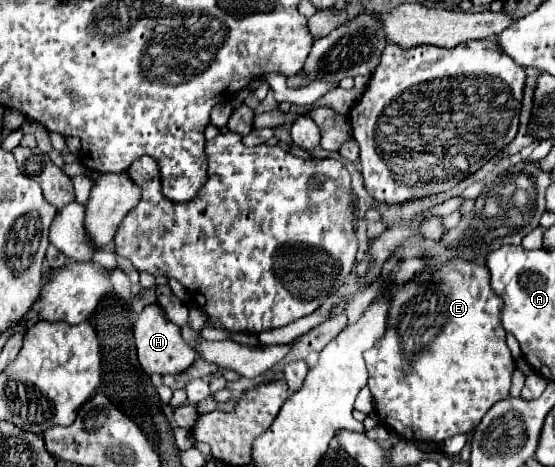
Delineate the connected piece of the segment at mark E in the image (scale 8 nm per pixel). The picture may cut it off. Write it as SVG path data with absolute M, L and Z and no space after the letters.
M448 261L444 265L436 265L436 267L430 267L430 269L436 269L436 271L424 271L414 281L410 281L404 289L396 291L392 307L390 307L384 339L372 351L364 353L364 361L368 365L368 373L370 373L368 387L372 391L374 409L376 409L376 415L378 415L380 423L384 423L388 429L392 429L396 435L400 435L400 437L404 437L408 441L416 439L416 441L424 441L424 443L444 443L452 435L470 433L498 399L504 399L504 397L510 395L510 381L512 381L512 373L514 373L514 359L512 359L512 353L510 353L510 349L506 345L506 333L504 333L502 323L500 323L502 299L488 285L488 275L490 275L488 267L484 263Z

